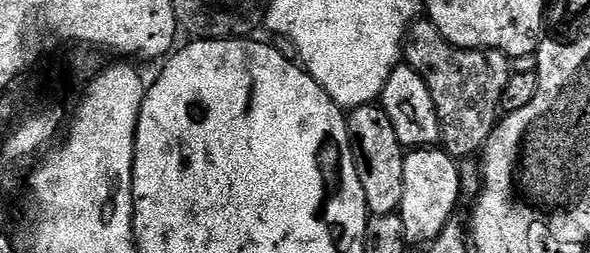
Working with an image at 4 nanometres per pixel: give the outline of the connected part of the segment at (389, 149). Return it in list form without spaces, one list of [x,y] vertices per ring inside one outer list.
[[[352,110],[347,113],[347,117],[348,137],[352,143],[352,152],[356,155],[358,178],[362,182],[362,191],[366,193],[369,213],[373,217],[399,213],[406,174],[406,150],[398,142],[398,134],[394,134],[390,118],[382,110]]]

